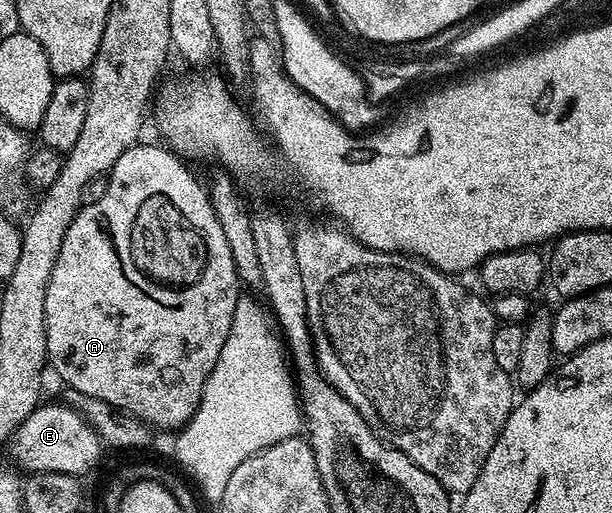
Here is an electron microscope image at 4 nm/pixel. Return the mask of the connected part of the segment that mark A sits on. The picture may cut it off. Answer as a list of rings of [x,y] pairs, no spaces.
[[[143,144],[132,145],[121,155],[121,159],[117,159],[106,178],[105,195],[84,204],[65,235],[65,243],[61,243],[61,255],[57,255],[57,267],[53,267],[53,275],[49,275],[49,287],[45,291],[47,360],[50,368],[55,368],[56,375],[64,381],[62,384],[66,388],[81,391],[93,399],[101,399],[156,430],[178,431],[199,409],[205,383],[213,367],[217,367],[217,355],[221,355],[225,339],[229,339],[229,327],[233,327],[233,311],[237,311],[241,296],[241,282],[235,270],[233,255],[229,252],[225,231],[221,231],[221,223],[217,223],[217,215],[211,206],[204,182],[199,182],[183,166],[186,165],[184,158],[172,153],[170,148],[162,144]]]

